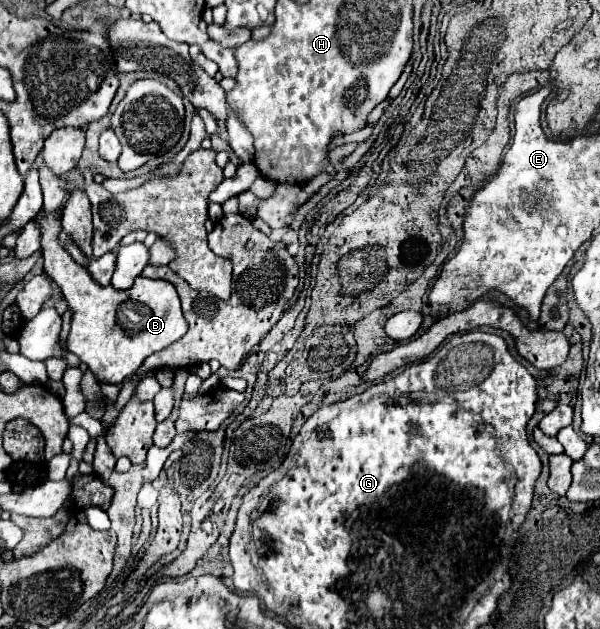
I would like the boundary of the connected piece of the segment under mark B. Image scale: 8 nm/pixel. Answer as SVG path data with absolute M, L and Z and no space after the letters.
M40 211L32 221L40 229L44 273L62 289L68 305L74 309L68 349L88 365L100 383L120 385L136 373L148 355L186 335L188 323L182 315L178 293L172 283L152 281L146 277L138 277L126 291L114 291L110 285L98 287L98 283L90 279L90 273L66 251L64 241L60 239L60 215L62 211Z

